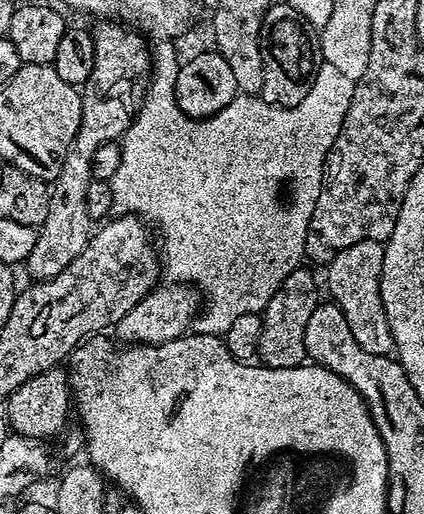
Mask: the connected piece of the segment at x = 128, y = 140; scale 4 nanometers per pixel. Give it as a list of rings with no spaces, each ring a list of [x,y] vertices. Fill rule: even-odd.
[[[161,42],[158,44],[161,45],[158,48],[154,47],[151,52],[151,75],[145,99],[142,101],[141,108],[131,127],[122,136],[119,167],[109,181],[113,202],[112,211],[118,215],[138,215],[148,223],[152,224],[153,222],[159,226],[164,240],[163,246],[161,245],[164,275],[169,276],[167,278],[172,283],[186,283],[190,286],[196,286],[203,293],[203,311],[195,321],[196,331],[203,336],[224,337],[225,331],[231,327],[231,322],[235,322],[235,318],[240,318],[243,314],[264,313],[267,302],[271,302],[275,290],[279,290],[279,286],[283,286],[287,274],[302,267],[303,261],[306,259],[307,226],[311,222],[315,202],[319,202],[319,190],[325,177],[325,159],[329,157],[329,151],[333,148],[335,138],[339,138],[343,118],[347,118],[355,81],[347,78],[336,66],[322,63],[318,67],[317,77],[311,86],[311,94],[307,94],[307,98],[303,98],[303,102],[299,102],[294,108],[279,108],[276,104],[268,104],[261,99],[260,95],[249,94],[240,102],[228,104],[215,116],[195,120],[179,110],[174,94],[175,78],[178,77],[181,58],[178,58],[176,50],[169,45],[172,43]],[[284,180],[293,187],[293,193],[290,194],[285,208],[281,205],[281,183]]]

